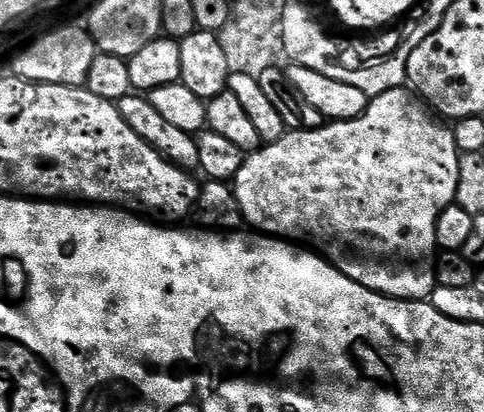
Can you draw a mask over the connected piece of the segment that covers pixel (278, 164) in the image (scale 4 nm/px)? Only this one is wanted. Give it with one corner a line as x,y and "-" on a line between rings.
402,87
372,98
367,111
363,111
363,115
355,119
327,123
321,129
289,131
277,141
262,144
260,149
254,149
246,156
243,167
239,167
237,176
233,178
231,184
239,199
239,207
245,216
246,226
252,227
262,235
276,235
281,239
314,237
315,240
325,244
324,256
336,263
337,269
343,275
347,275
347,279
355,279
355,283
385,297
394,297
400,301
424,301
432,298
433,290
438,286
437,277
433,274
435,254
438,252
435,223
441,212
457,200
460,162
461,152
457,150
452,128
444,120
434,116
420,97
414,95
408,88

